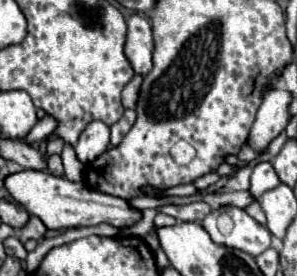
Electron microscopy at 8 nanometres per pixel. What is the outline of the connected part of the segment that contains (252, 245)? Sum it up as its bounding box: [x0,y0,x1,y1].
[202,205,272,257]

